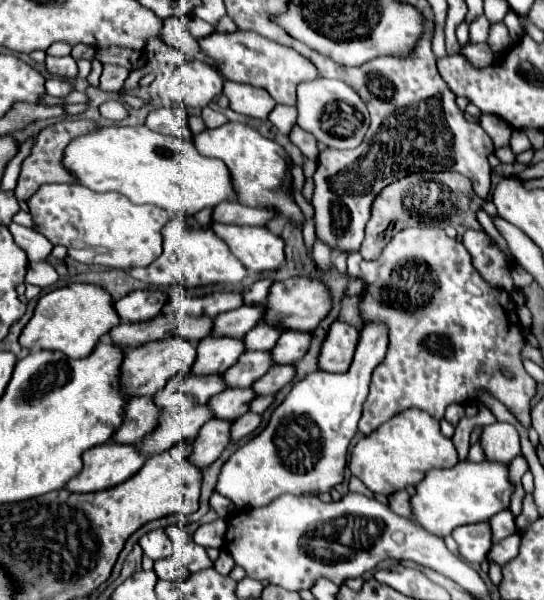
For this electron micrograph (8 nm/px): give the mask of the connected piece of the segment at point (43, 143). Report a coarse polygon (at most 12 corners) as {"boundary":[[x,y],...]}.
{"boundary":[[62,120],[36,136],[22,162],[18,200],[48,182],[78,182],[64,168],[66,144],[96,132],[94,120]]}

